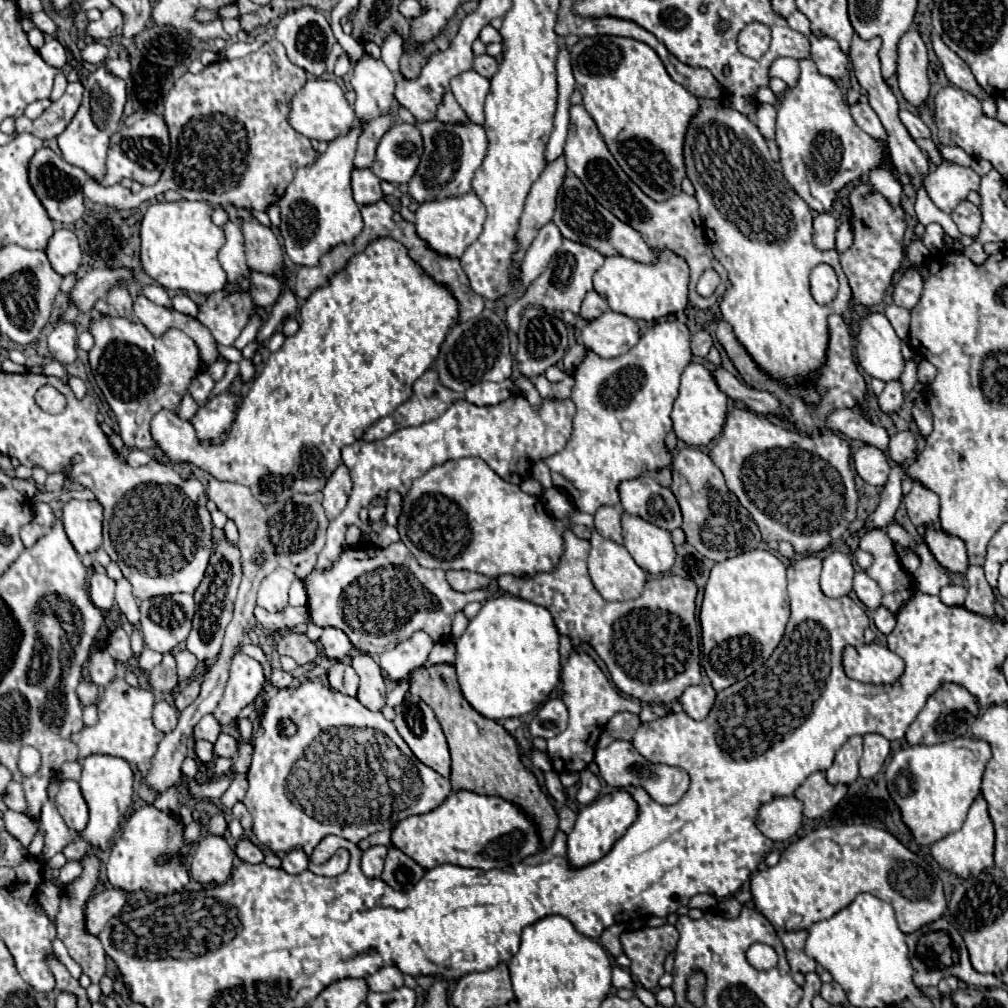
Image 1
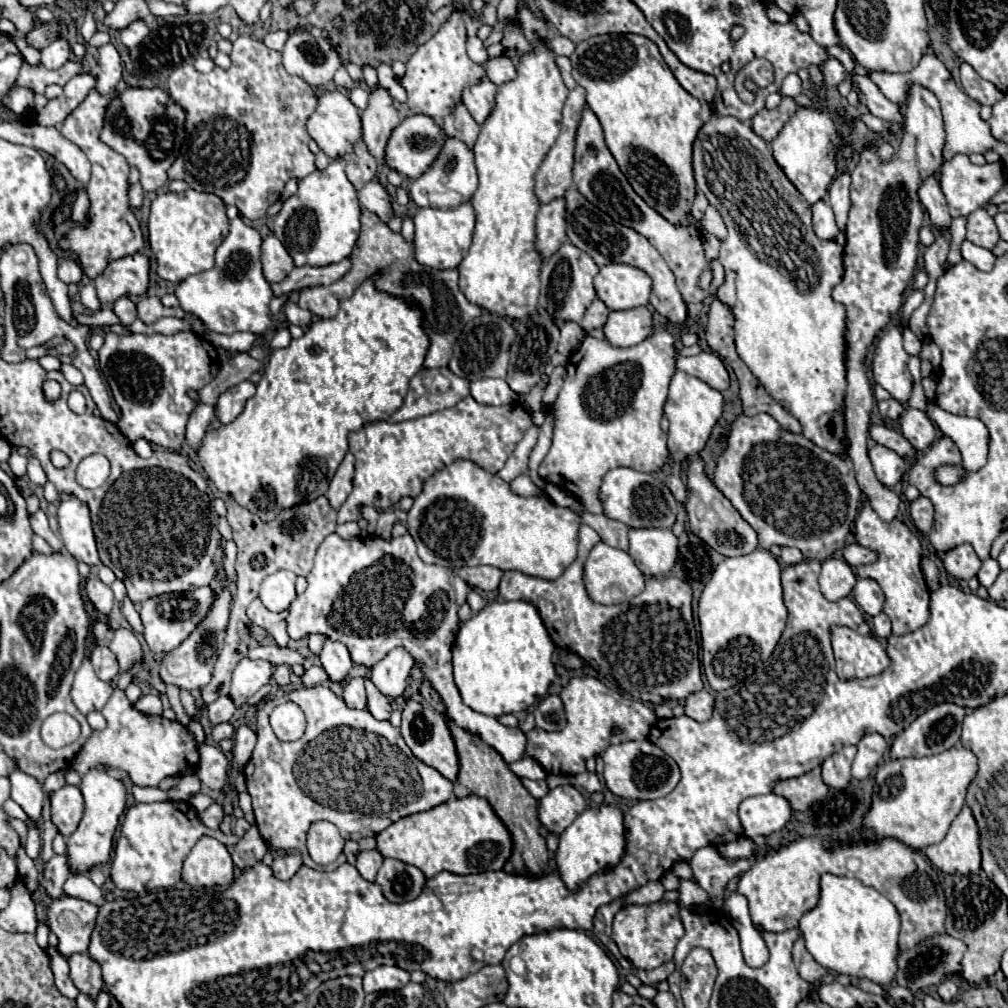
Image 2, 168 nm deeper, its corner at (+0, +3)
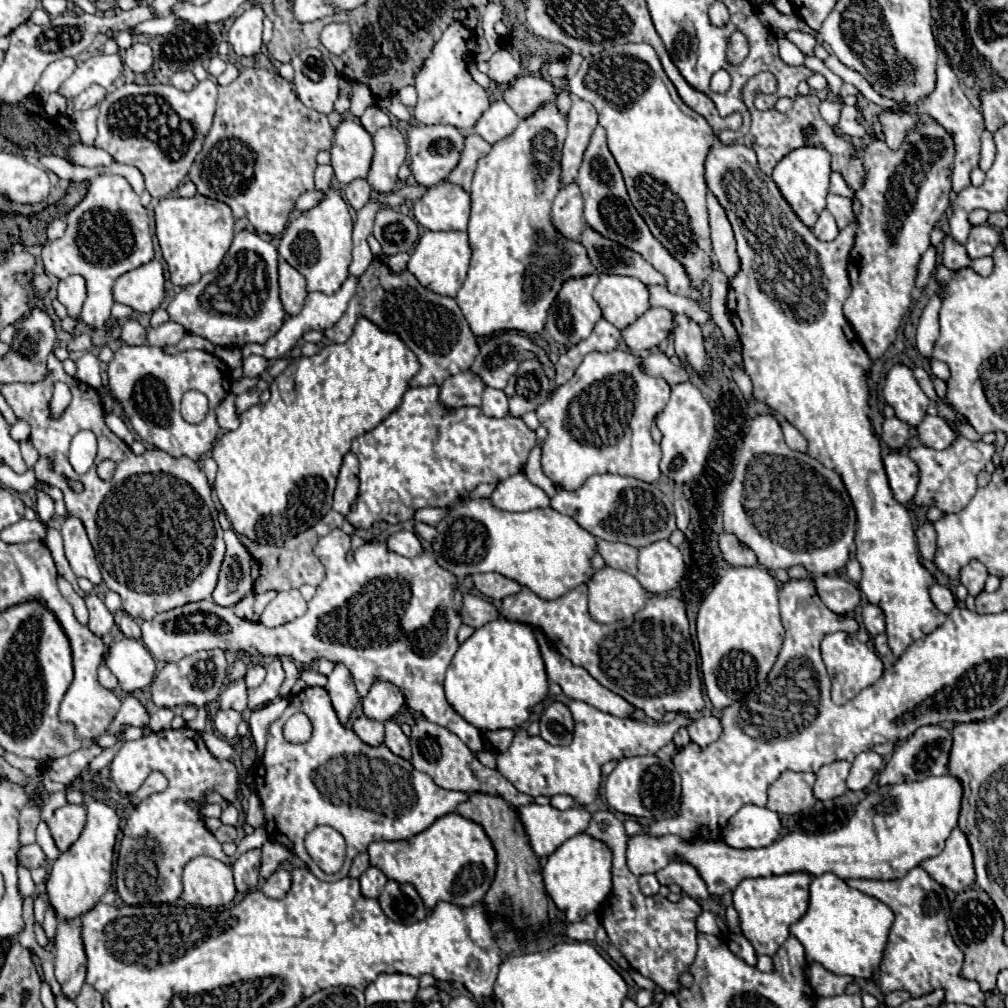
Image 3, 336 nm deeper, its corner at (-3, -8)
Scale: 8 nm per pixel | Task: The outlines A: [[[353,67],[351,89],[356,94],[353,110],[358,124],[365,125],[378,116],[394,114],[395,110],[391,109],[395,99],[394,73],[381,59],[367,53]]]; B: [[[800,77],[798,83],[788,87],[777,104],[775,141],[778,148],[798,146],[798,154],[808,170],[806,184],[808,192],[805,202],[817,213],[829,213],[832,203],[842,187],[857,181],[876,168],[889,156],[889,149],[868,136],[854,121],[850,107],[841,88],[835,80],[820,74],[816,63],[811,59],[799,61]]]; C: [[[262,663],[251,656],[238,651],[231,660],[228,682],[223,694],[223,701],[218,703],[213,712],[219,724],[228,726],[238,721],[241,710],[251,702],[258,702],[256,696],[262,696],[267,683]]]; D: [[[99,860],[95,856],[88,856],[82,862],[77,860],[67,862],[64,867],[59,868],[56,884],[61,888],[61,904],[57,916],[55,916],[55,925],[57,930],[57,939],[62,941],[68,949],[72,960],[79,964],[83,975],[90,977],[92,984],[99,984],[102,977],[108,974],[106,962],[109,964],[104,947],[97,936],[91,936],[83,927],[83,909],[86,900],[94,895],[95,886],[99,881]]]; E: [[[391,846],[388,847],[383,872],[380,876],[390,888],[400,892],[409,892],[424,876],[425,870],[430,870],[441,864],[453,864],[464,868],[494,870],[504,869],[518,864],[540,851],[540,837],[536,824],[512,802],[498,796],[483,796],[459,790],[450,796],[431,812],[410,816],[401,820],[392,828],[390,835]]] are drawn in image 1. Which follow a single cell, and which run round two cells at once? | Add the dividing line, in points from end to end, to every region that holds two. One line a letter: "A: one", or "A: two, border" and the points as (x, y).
A: one
B: one
C: one
D: two, border (81, 862), (82, 871), (79, 877), (61, 889)
E: two, border (391, 846), (393, 845), (403, 851), (425, 869)

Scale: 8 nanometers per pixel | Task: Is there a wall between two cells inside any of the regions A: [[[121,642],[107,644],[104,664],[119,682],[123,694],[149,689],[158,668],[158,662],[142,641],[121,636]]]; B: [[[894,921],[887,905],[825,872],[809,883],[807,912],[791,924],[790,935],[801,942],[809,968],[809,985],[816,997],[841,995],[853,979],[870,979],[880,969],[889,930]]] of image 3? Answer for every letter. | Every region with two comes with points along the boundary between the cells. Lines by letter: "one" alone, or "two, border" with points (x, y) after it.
A: one
B: two, border (807, 964), (817, 962), (834, 973), (850, 975), (853, 978)

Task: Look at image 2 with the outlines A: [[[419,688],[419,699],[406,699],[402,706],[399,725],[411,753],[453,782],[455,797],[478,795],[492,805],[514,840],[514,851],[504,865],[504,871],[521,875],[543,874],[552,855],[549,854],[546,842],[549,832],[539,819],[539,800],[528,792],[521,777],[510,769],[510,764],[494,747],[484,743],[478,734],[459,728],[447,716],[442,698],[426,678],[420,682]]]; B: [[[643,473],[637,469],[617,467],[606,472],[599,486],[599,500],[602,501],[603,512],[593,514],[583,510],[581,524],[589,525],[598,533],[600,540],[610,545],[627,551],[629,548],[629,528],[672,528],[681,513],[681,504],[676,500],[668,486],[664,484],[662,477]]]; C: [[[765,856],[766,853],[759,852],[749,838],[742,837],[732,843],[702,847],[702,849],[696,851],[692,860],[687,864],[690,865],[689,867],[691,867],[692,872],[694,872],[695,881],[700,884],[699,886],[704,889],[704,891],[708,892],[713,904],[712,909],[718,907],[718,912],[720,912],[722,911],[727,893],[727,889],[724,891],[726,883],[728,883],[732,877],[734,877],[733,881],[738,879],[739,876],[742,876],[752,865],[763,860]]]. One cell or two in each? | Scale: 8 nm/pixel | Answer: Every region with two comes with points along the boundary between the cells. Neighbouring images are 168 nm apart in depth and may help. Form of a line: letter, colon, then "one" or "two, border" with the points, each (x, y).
A: two, border (419, 700), (432, 707), (445, 720), (455, 746), (458, 761), (454, 782)
B: two, border (603, 511), (606, 515), (619, 520), (628, 528)
C: two, border (717, 846), (720, 852), (732, 858), (745, 857), (759, 852)

